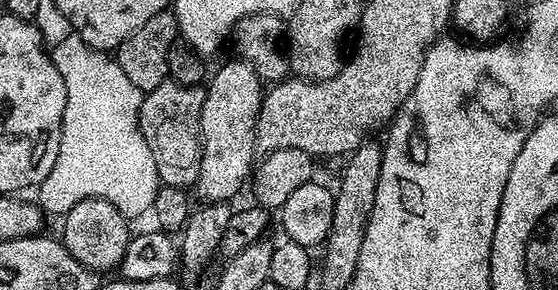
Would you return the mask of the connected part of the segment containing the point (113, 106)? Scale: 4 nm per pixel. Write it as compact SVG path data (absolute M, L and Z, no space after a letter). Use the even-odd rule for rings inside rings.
M73 33L70 37L66 37L66 41L58 41L51 44L50 54L54 65L58 69L58 73L62 73L62 81L66 81L66 109L62 117L62 141L58 145L58 161L54 161L54 169L50 169L50 173L46 173L46 177L40 182L38 188L38 206L41 211L49 216L63 217L67 211L74 209L74 205L78 205L78 201L86 201L87 199L101 199L102 201L110 201L110 205L114 205L124 215L135 217L143 213L151 212L154 197L161 189L161 181L158 177L158 169L154 165L154 157L150 153L150 149L146 145L146 141L140 132L140 100L141 92L137 91L133 82L122 73L122 69L116 64L115 58L107 51L99 51L94 49L86 41L82 41L82 37Z

